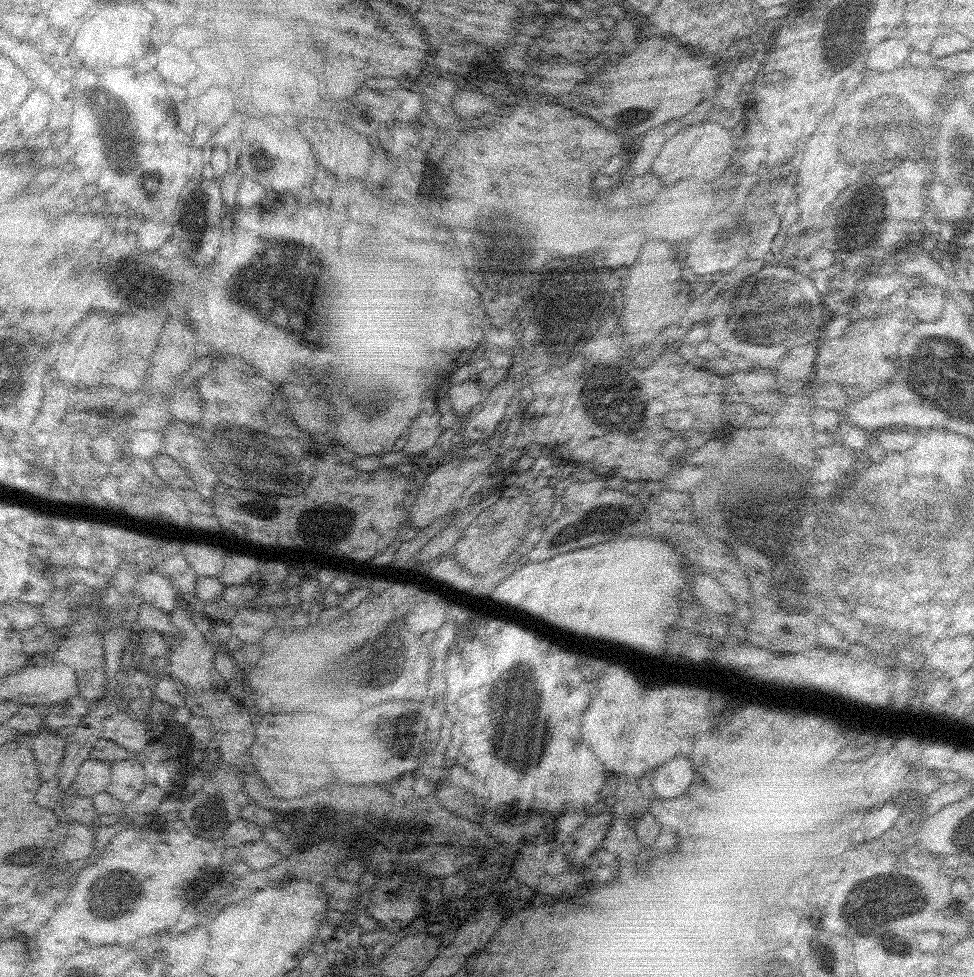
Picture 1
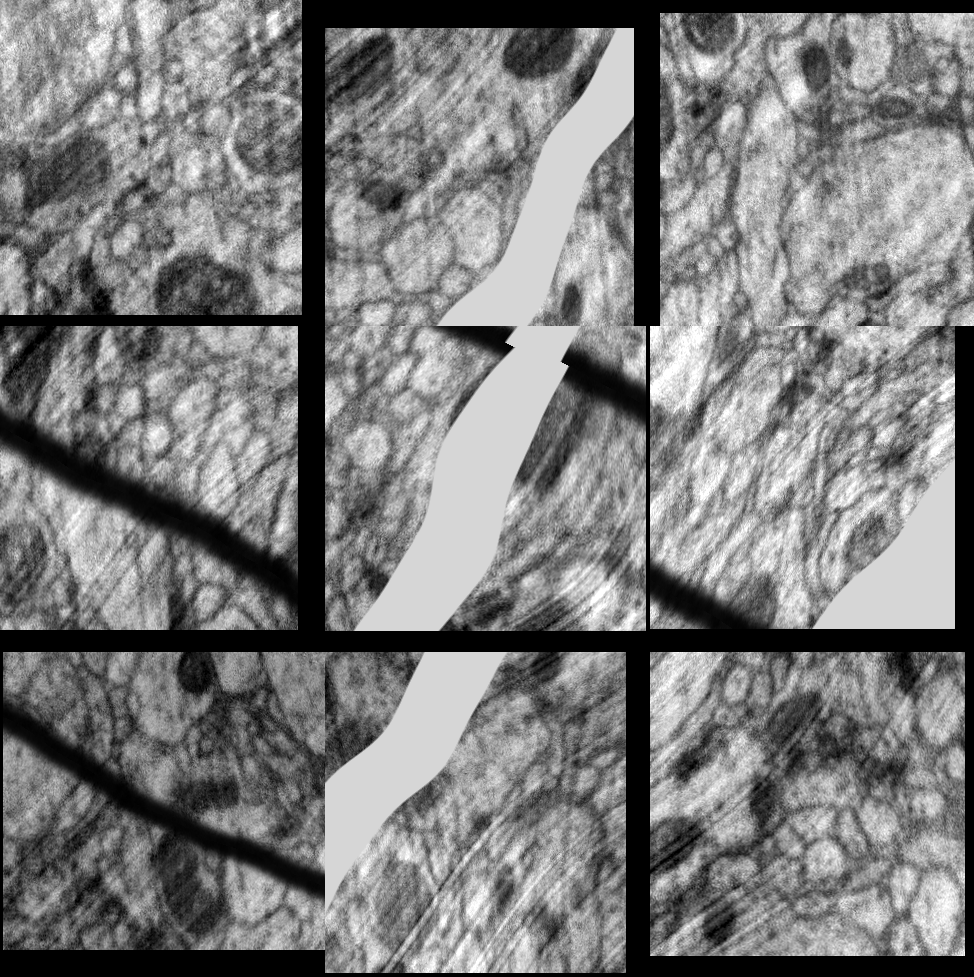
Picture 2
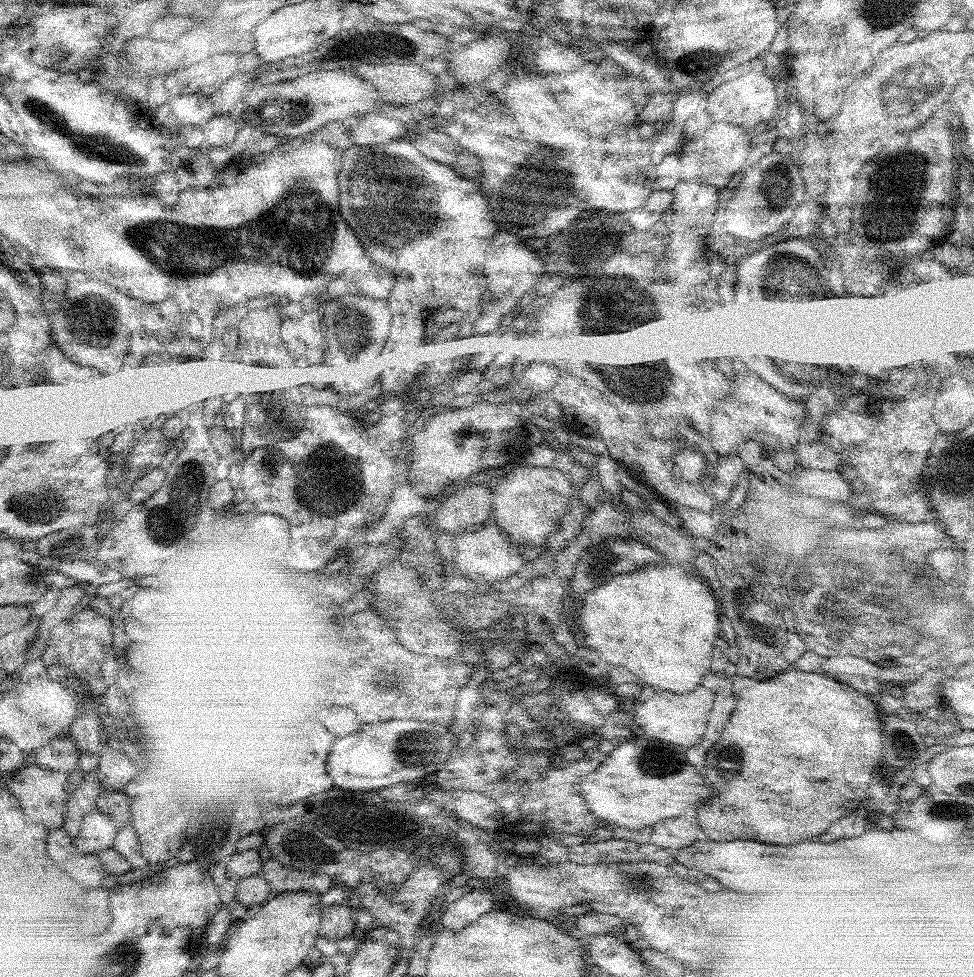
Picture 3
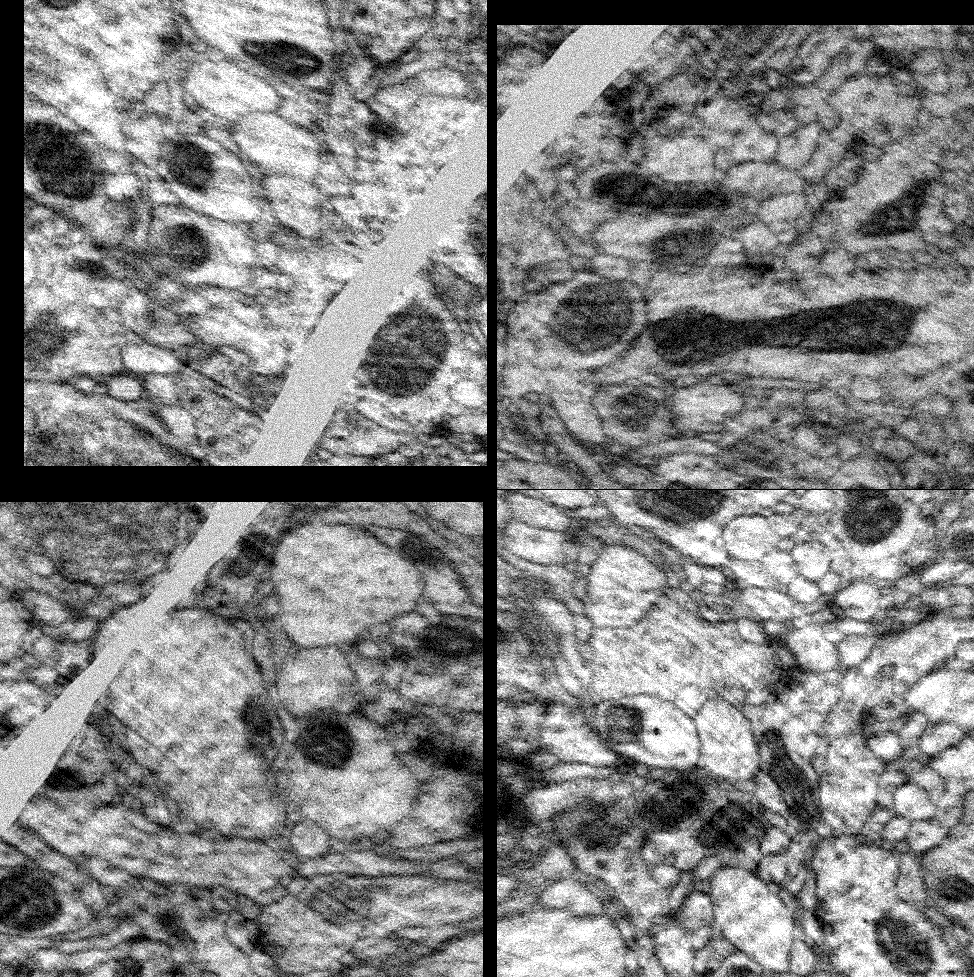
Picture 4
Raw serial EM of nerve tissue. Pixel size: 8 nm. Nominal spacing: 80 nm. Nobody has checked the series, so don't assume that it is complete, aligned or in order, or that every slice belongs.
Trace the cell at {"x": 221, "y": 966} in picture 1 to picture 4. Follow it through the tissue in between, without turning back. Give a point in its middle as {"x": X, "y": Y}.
{"x": 746, "y": 913}

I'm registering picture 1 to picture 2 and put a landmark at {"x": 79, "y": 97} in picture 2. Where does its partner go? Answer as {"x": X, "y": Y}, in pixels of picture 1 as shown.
{"x": 845, "y": 498}

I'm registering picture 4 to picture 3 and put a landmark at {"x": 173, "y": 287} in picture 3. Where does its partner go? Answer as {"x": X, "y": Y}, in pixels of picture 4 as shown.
{"x": 884, "y": 358}

